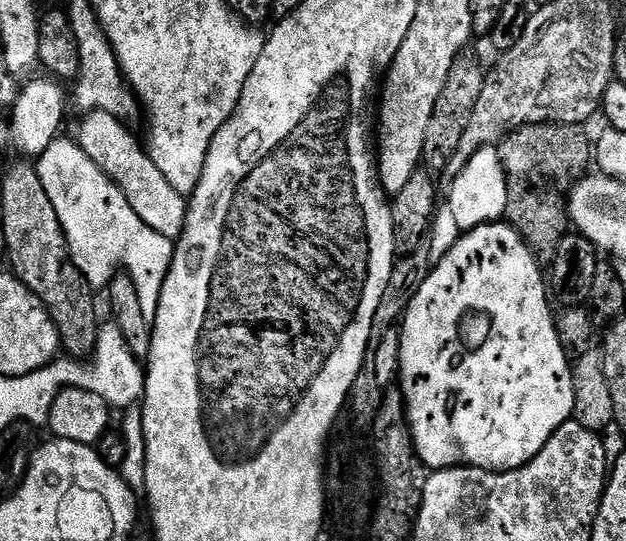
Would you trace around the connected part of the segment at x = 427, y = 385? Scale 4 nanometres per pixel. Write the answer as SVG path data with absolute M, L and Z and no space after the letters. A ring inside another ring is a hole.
M506 222L485 224L479 228L463 231L456 246L448 250L442 260L431 267L428 278L420 286L416 298L408 306L400 324L402 345L398 359L400 387L406 399L406 417L410 423L410 433L418 451L418 457L425 462L427 469L439 468L483 468L489 472L510 472L513 468L524 467L529 460L536 458L540 450L552 438L552 434L574 415L574 374L568 353L560 346L560 338L554 325L556 316L550 313L551 297L544 279L544 268L537 255L522 241L519 232Z

